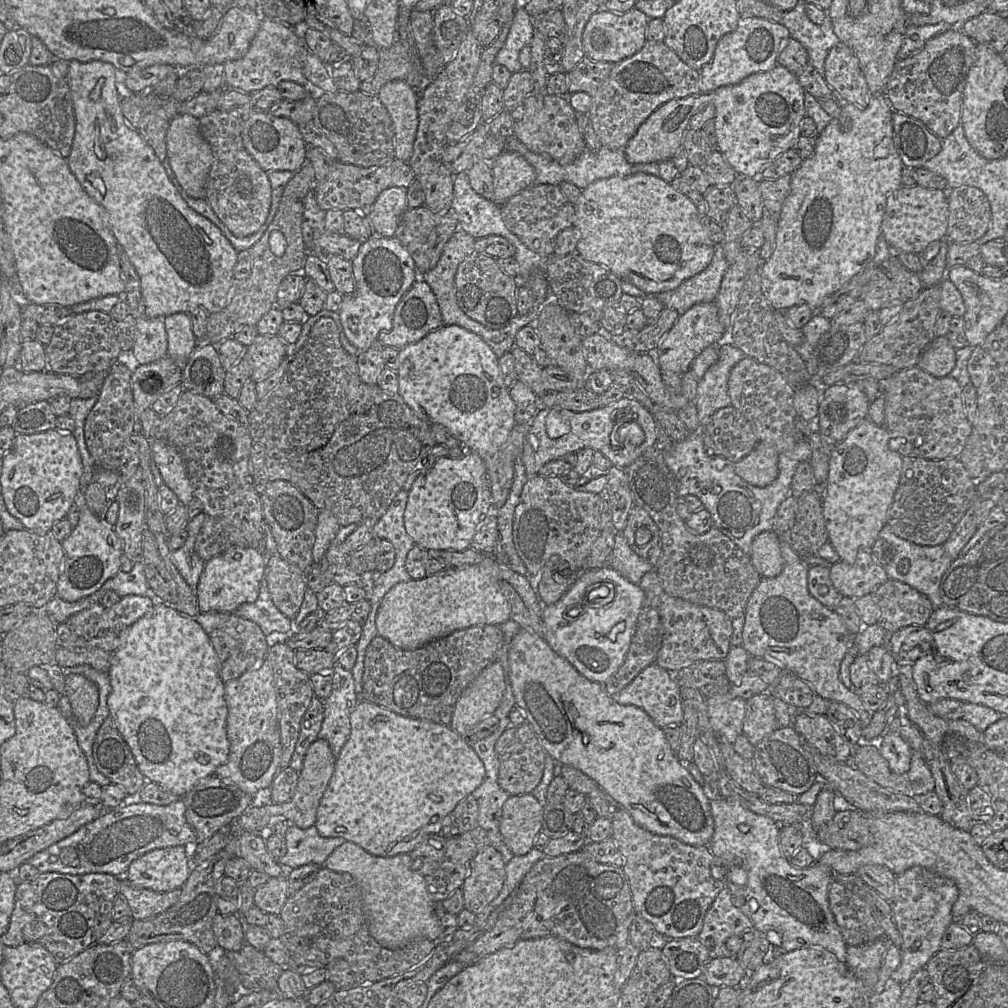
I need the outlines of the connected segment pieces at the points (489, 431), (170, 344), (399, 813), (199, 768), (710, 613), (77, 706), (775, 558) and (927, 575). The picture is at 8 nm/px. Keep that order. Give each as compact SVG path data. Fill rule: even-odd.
M442 325L416 343L399 350L398 393L417 416L430 424L440 424L464 447L482 459L491 456L507 440L514 429L516 405L504 384L499 358L477 334L458 325Z
M180 312L164 317L167 334L167 355L181 368L184 369L187 360L198 345L195 338L191 316Z
M365 700L351 714L350 724L350 735L317 810L315 827L322 837L344 838L379 857L410 853L428 835L439 834L445 818L485 778L482 760L450 726L409 718Z
M155 601L154 608L138 619L129 630L125 643L112 653L112 664L108 672L112 691L108 697L108 709L117 729L129 745L138 768L147 781L151 781L180 798L184 797L200 780L213 775L216 769L227 762L230 742L227 737L228 706L225 699L225 682L220 673L220 661L209 635L196 619L185 617L163 601Z
M665 593L659 607L663 628L662 645L655 664L676 673L694 662L724 660L727 656L733 632L732 619L725 612L700 606Z
M70 673L65 678L65 694L78 724L83 727L89 725L99 705L97 685L81 674Z
M773 530L761 532L753 539L750 560L761 578L773 578L782 572L781 541Z
M886 524L879 533L879 538L886 540L895 548L895 555L892 561L885 566L885 571L889 579L903 582L920 593L924 594L932 603L934 609L943 606L939 593L939 586L942 576L952 563L952 559L947 555L943 545L921 546L913 542L902 539L894 534L891 527ZM903 559L910 561L910 568L907 574L902 574L898 570L898 565Z

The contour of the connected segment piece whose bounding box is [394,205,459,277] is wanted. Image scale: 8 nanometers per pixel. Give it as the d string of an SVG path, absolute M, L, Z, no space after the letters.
M426 205L407 209L399 221L394 237L408 251L414 261L419 275L432 270L438 263L445 244L459 229L458 221L453 212L434 213Z

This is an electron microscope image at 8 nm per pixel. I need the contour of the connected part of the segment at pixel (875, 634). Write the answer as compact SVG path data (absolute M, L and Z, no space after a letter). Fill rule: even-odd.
M878 623L864 626L863 629L856 634L853 647L846 653L841 662L839 677L847 688L852 688L850 680L850 665L857 655L868 654L869 650L874 646L887 647L888 633Z

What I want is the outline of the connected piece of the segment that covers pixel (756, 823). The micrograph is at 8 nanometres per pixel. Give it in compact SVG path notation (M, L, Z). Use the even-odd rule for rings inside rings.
M711 797L710 806L714 833L708 847L713 855L721 860L721 867L724 869L723 880L730 892L733 905L751 920L757 930L765 934L771 930L777 932L781 936L779 948L784 953L796 949L821 947L834 954L840 962L846 963L847 944L829 906L828 889L835 878L832 869L818 861L808 868L791 865L780 848L780 826L771 818L752 812L738 801L721 797ZM750 899L758 902L759 907L755 912L750 910Z

